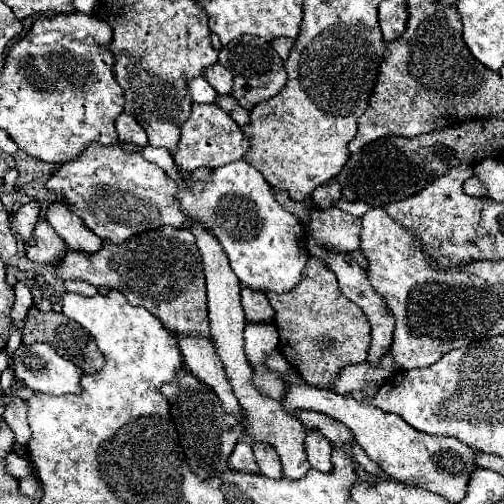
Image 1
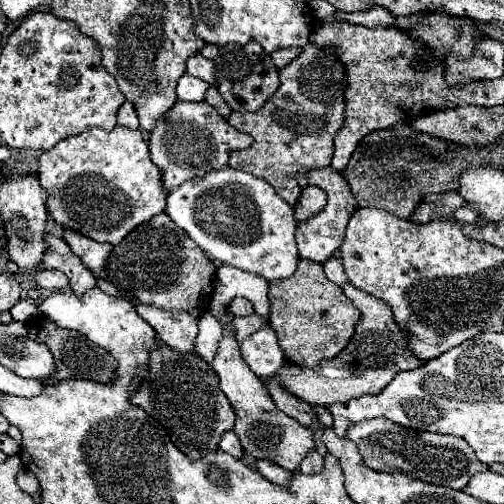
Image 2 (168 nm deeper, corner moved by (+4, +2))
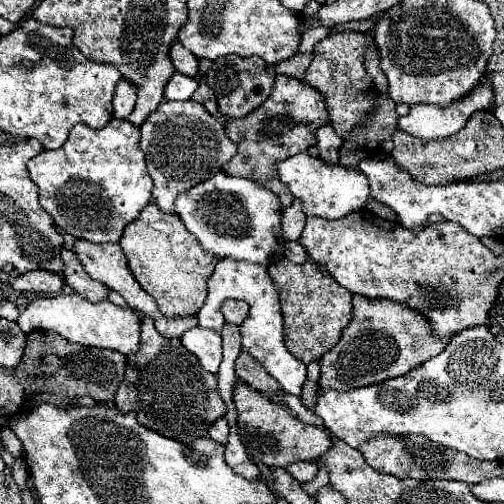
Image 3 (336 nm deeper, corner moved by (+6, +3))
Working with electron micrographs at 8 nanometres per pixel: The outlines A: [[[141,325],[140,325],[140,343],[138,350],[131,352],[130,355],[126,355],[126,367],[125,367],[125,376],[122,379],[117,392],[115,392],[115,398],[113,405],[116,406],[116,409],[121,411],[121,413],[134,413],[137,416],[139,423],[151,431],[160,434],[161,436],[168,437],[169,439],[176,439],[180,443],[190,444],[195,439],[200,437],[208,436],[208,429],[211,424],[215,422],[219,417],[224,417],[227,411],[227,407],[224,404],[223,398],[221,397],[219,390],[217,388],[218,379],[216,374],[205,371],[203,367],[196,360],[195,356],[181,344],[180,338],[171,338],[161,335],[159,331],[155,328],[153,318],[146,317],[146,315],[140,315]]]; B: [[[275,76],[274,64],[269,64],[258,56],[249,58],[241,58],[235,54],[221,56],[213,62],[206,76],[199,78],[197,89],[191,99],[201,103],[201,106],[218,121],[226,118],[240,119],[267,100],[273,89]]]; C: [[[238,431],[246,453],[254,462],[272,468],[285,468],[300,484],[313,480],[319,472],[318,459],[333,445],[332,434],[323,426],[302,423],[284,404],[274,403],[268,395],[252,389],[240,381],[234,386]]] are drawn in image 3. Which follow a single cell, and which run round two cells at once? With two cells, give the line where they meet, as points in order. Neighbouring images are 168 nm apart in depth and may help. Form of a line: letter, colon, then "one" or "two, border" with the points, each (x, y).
A: one
B: two, border (204, 77), (206, 84), (214, 94), (217, 109), (222, 118)
C: two, border (316, 462), (314, 460), (297, 460), (283, 467)

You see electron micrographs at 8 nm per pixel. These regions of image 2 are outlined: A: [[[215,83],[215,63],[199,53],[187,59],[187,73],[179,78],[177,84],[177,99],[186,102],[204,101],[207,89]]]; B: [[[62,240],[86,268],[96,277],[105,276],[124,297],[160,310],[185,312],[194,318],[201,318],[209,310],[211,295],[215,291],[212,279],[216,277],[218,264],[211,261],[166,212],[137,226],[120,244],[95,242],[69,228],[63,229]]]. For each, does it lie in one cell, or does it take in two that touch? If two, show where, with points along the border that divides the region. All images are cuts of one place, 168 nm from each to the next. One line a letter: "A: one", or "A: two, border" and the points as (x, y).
A: two, border (186, 74), (189, 73), (199, 77), (210, 85)
B: two, border (114, 245), (106, 259), (105, 275)

